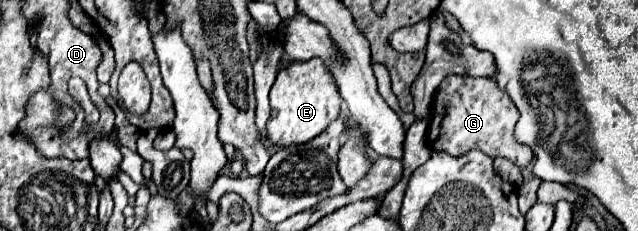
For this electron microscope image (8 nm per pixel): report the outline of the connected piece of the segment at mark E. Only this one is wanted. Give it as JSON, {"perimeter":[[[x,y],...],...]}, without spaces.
{"perimeter":[[[307,60],[307,62],[293,62],[289,68],[279,70],[277,80],[271,88],[271,118],[267,122],[267,136],[275,146],[293,146],[293,144],[307,144],[315,136],[319,136],[333,120],[341,114],[341,94],[337,92],[337,84],[321,60]]]}

